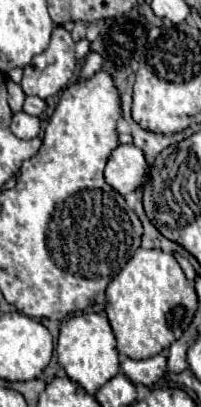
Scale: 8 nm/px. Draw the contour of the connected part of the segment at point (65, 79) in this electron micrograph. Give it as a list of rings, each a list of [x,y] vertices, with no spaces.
[[[62,26],[52,30],[50,46],[24,68],[22,90],[26,96],[50,98],[60,94],[72,80],[76,70],[74,40]]]

